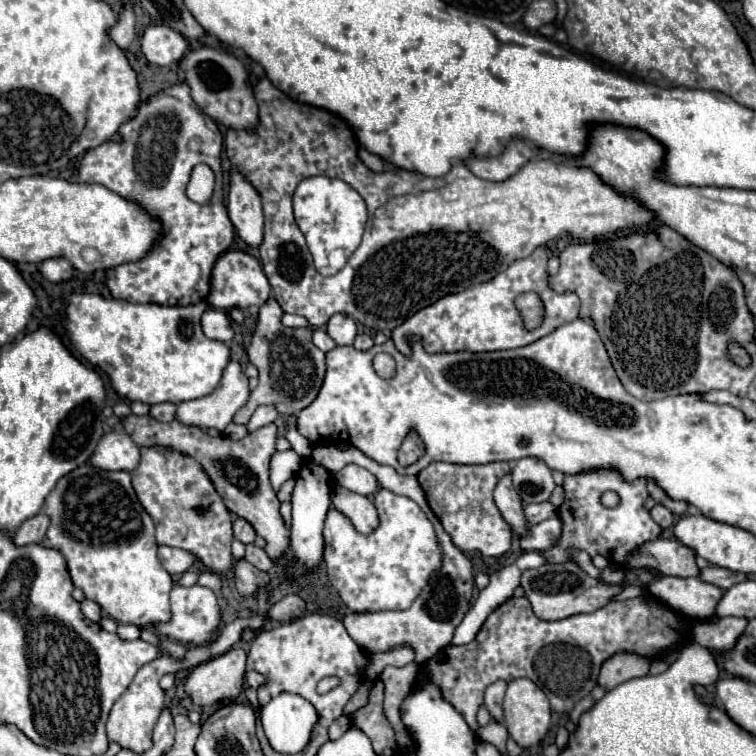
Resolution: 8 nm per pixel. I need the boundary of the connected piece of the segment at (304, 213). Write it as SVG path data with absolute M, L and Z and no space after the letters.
M321 175L309 177L299 183L293 195L293 207L295 221L307 239L315 269L325 277L335 275L339 269L343 269L347 259L361 243L361 235L367 223L367 209L363 197L345 181Z

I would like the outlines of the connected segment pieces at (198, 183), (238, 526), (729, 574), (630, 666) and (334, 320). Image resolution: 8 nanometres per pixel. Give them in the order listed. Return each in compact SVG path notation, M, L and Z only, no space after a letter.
M199 163L191 171L191 179L187 185L187 197L199 205L211 203L213 197L213 187L215 187L215 175L213 169L205 163Z
M235 519L233 521L233 537L245 545L253 543L253 539L257 537L255 535L255 529L245 521L245 519Z
M707 567L701 571L699 577L707 583L721 587L721 589L729 589L731 585L737 585L739 581L747 581L745 573L735 573L735 571L725 569L725 567Z
M615 653L601 665L601 673L597 681L601 687L609 691L621 685L623 681L647 675L651 663L653 663L651 657L643 657L637 653Z
M333 315L327 323L327 333L337 345L353 345L353 339L357 335L357 325L347 315Z

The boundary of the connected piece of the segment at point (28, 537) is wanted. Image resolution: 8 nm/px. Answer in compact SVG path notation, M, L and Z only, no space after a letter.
M37 513L31 517L31 521L25 521L17 531L15 531L15 543L25 545L25 543L39 543L49 527L49 517L45 513Z

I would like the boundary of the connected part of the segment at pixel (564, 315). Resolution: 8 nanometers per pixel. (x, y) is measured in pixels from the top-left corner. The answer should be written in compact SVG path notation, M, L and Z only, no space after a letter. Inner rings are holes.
M543 247L535 249L531 257L513 261L503 273L495 275L491 281L483 285L473 285L467 291L451 293L451 297L441 297L431 303L427 309L421 309L413 317L409 317L403 325L395 327L391 339L395 347L403 355L411 355L411 337L419 337L427 353L443 353L443 351L499 351L499 349L517 349L537 339L549 335L557 327L579 317L579 297L575 293L555 293L547 283L547 251ZM527 291L537 291L543 301L545 317L537 329L525 329L523 317L515 307L515 297Z

